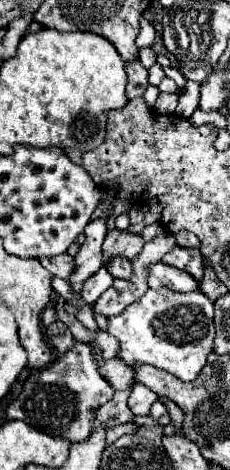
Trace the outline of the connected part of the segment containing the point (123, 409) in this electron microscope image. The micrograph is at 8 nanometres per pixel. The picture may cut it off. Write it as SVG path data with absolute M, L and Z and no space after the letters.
M131 382L131 386L127 390L121 390L121 392L115 392L113 400L103 404L99 410L97 410L97 416L95 416L95 428L97 426L107 426L107 428L113 428L117 424L125 424L125 422L131 422L133 420L133 412L129 412L129 406L127 406L127 398L131 394L131 388L133 388L135 382Z

